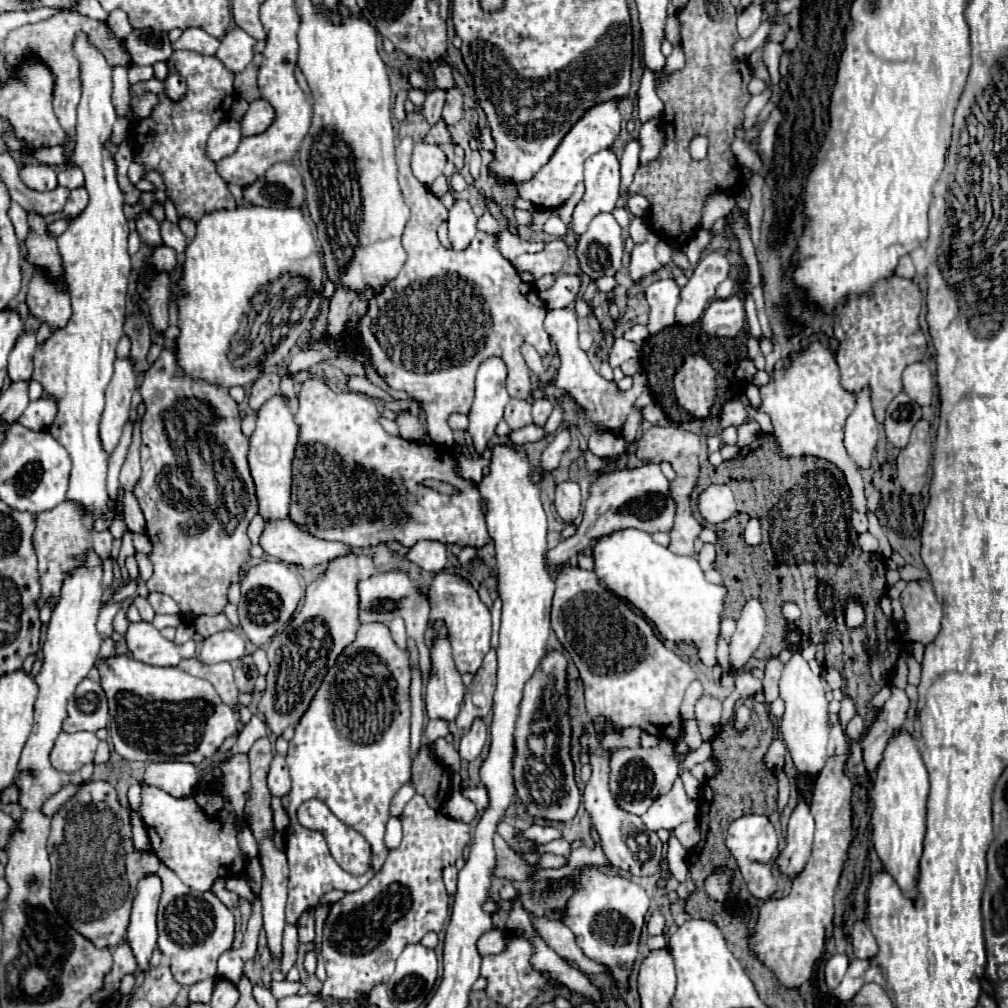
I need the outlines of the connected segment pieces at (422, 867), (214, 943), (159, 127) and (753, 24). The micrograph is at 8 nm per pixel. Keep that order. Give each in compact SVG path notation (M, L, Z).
M414 795L410 799L404 813L400 815L400 823L404 831L402 843L388 853L382 869L360 891L346 893L330 907L322 937L322 957L326 961L326 981L322 989L324 995L340 1001L356 1001L360 993L368 995L374 985L386 983L390 979L396 959L406 945L420 943L422 937L430 931L438 933L448 919L450 899L442 883L442 871L444 867L454 865L456 859L464 857L464 851L470 845L470 827L438 813L426 803L422 795Z
M160 865L158 877L164 885L158 909L158 949L170 959L174 979L190 987L202 979L214 977L218 957L228 951L234 941L232 911L212 891L200 893L184 885L166 865Z
M174 51L166 65L168 65L168 75L178 73L180 77L184 77L184 81L186 81L186 95L182 99L178 99L178 101L168 99L166 97L166 81L160 81L156 77L130 85L130 95L132 97L140 97L140 95L146 95L146 93L152 93L152 95L158 97L158 105L152 109L152 113L146 119L138 119L136 121L136 117L132 113L132 107L126 113L126 119L130 121L130 127L132 127L130 129L130 139L132 139L134 145L140 145L136 155L134 155L134 159L136 159L136 163L140 163L144 167L144 173L158 171L162 175L164 185L166 185L166 195L174 203L174 207L178 211L178 217L188 217L194 223L198 223L202 219L202 215L206 215L206 213L220 211L220 209L228 209L230 211L230 209L238 207L234 197L232 197L232 193L228 191L226 181L218 175L216 163L206 157L208 135L212 133L212 129L216 129L228 117L230 105L236 99L234 73L228 71L218 61L216 55L200 55L196 51Z
M750 5L742 11L738 17L738 33L742 39L748 39L760 25L760 15L762 15L762 5Z

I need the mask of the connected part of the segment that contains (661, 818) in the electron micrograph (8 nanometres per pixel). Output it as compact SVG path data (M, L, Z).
M678 777L670 793L658 797L652 803L652 807L642 815L642 823L646 825L648 831L658 831L658 829L672 831L684 819L696 819L696 817L698 817L698 803L688 799L682 779Z

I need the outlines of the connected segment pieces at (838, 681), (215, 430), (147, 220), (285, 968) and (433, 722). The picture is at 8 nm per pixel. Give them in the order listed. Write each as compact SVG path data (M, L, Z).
M826 668L822 672L823 678L827 681L831 689L840 689L843 685L843 680L840 673L833 668Z
M164 349L150 365L140 393L146 413L142 415L140 445L142 475L134 485L134 495L144 511L146 535L152 545L148 559L152 561L154 573L146 585L148 591L170 595L178 603L184 623L192 625L200 615L222 613L228 603L228 587L242 583L246 577L244 565L250 561L252 547L246 529L258 513L258 497L246 461L248 437L240 429L238 403L230 397L228 389L186 379L170 349Z
M142 213L136 219L136 231L146 245L150 245L150 247L160 247L162 245L160 225L154 221L154 217L150 213Z
M287 924L285 927L282 940L283 957L280 969L284 974L287 974L296 962L299 940L296 925Z
M430 719L428 727L426 727L426 739L434 741L434 739L444 737L444 735L448 735L448 721L444 721L444 719Z

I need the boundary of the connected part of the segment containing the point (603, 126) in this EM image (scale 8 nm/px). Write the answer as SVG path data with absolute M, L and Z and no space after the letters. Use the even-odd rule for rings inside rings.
M600 103L598 107L592 107L590 111L586 111L586 115L568 131L566 139L562 139L558 151L552 155L550 163L546 163L546 167L542 167L542 171L538 171L530 181L526 183L518 183L518 193L522 199L532 201L538 209L556 209L560 207L564 201L570 199L570 195L574 193L576 185L582 181L582 171L584 171L584 161L594 155L600 149L610 147L618 133L620 133L620 111L616 107L616 103Z

